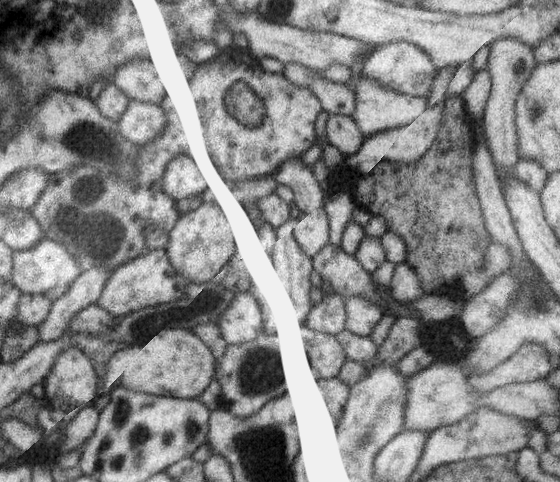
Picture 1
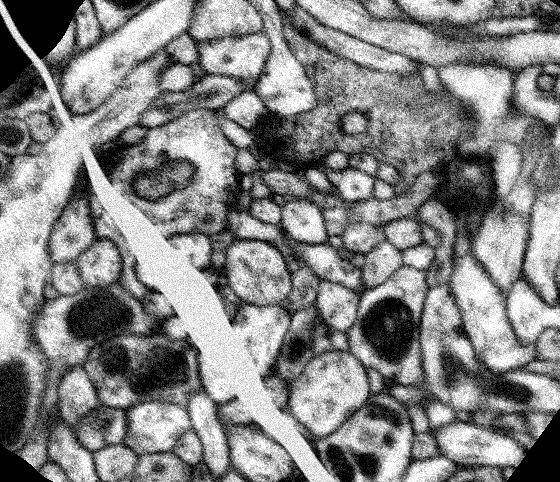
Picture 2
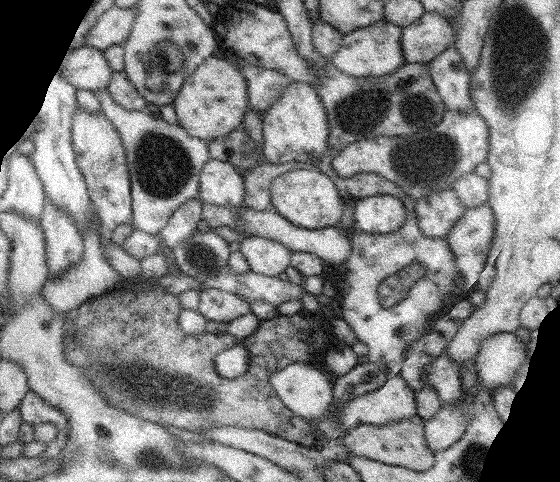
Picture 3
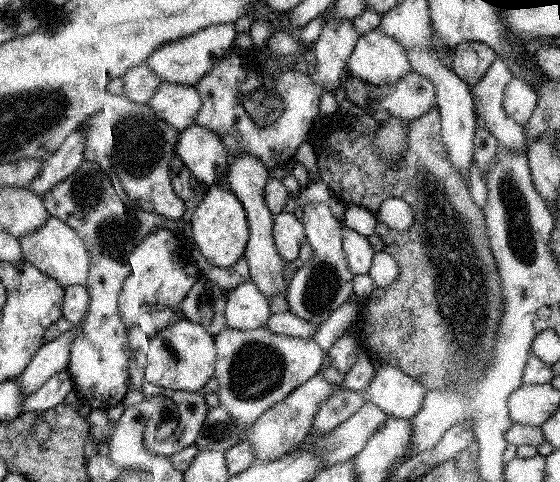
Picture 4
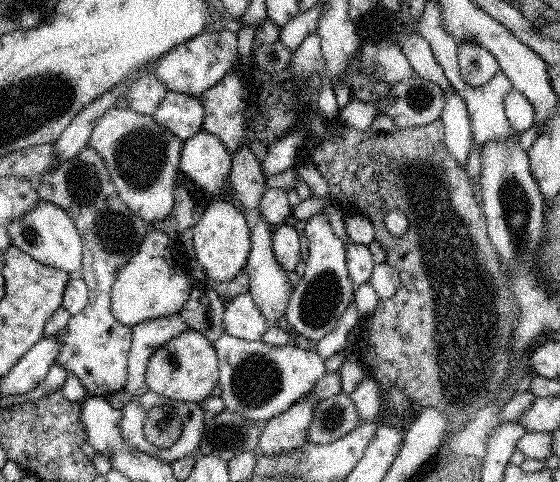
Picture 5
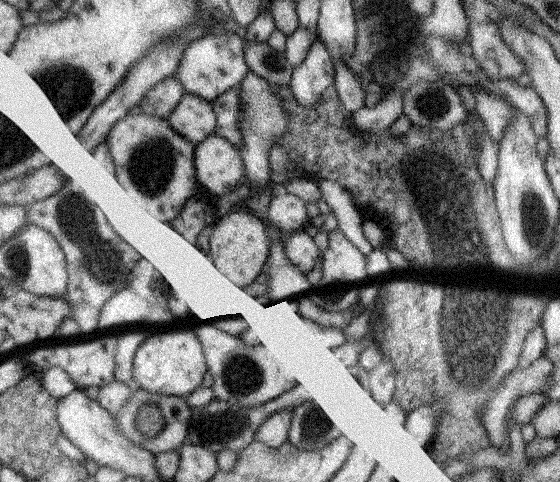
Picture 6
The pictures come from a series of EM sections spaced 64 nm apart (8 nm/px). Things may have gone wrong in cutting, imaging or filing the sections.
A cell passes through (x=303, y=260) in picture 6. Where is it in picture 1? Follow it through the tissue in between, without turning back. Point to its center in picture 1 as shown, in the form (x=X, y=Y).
(x=310, y=225)

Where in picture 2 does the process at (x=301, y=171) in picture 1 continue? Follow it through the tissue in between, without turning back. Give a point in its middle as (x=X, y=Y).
(x=281, y=183)

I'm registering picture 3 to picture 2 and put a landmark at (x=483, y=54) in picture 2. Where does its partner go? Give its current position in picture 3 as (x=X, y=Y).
(x=112, y=450)

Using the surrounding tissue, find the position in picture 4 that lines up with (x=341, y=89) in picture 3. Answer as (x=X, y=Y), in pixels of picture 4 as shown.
(x=110, y=266)

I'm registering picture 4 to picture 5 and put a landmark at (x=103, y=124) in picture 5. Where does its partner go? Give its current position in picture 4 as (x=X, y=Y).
(x=104, y=134)

